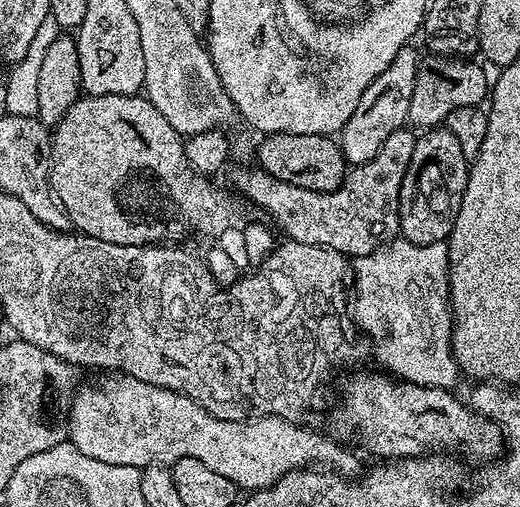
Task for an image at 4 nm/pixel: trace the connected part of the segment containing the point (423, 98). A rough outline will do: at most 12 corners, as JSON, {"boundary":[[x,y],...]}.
{"boundary":[[457,56],[419,64],[407,122],[441,126],[452,111],[481,106],[486,73]]}

